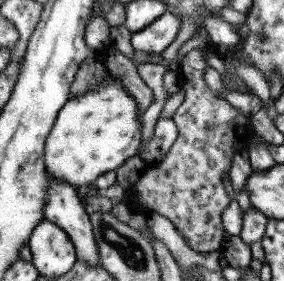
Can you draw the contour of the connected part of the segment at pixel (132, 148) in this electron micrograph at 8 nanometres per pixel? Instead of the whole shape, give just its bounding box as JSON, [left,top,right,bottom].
[46,69,143,188]

